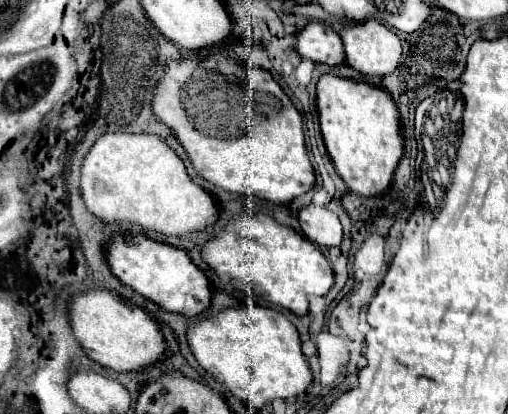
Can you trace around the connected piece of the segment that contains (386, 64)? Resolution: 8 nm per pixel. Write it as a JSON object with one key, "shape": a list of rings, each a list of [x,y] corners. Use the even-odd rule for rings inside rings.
{"shape":[[[375,19],[341,31],[347,65],[363,75],[385,77],[401,63],[399,37]]]}

